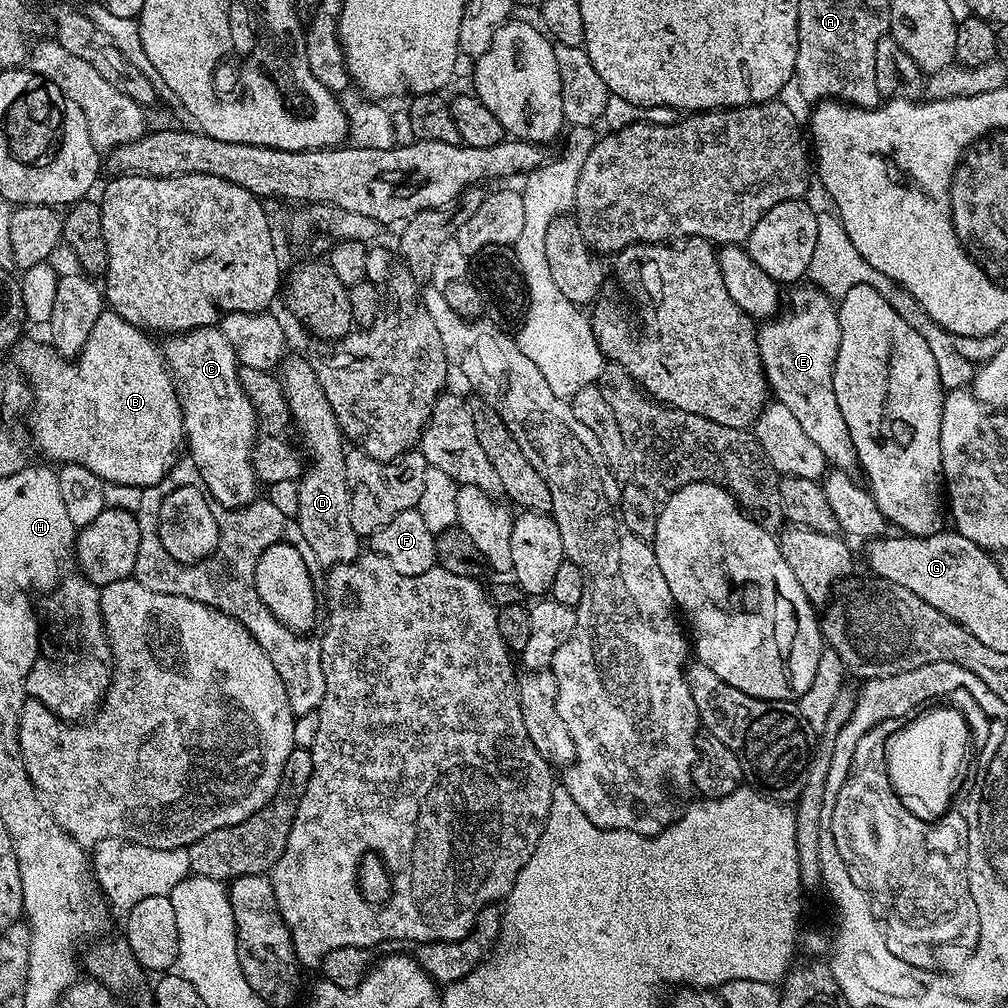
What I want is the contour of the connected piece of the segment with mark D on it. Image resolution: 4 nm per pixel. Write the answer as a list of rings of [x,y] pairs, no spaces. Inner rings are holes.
[[[303,355],[292,356],[279,365],[278,379],[284,397],[288,403],[294,428],[300,431],[304,439],[303,447],[308,447],[310,459],[299,477],[297,490],[298,506],[294,517],[302,530],[302,538],[310,542],[310,550],[314,560],[323,566],[348,564],[361,555],[361,537],[356,535],[354,526],[350,526],[350,494],[346,482],[346,451],[342,437],[342,429],[334,418],[334,410],[330,410],[330,402],[326,402],[326,394],[322,394],[322,386],[316,381],[314,370]]]

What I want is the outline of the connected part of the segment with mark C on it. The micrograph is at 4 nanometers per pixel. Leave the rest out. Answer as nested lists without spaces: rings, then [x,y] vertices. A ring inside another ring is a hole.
[[[218,326],[210,328],[195,328],[189,332],[177,332],[169,335],[165,344],[162,344],[162,351],[164,354],[164,362],[168,365],[169,372],[175,377],[177,389],[180,394],[180,408],[182,410],[182,418],[184,419],[184,439],[186,441],[186,452],[190,455],[191,464],[198,470],[198,474],[202,478],[204,487],[208,495],[214,497],[222,506],[227,508],[244,508],[251,504],[253,500],[257,499],[258,492],[256,492],[256,484],[258,485],[258,477],[256,468],[252,465],[252,454],[257,438],[256,427],[256,407],[250,402],[250,398],[246,394],[246,390],[240,381],[240,368],[236,359],[236,351],[234,346],[230,346],[230,342],[226,342],[226,334],[222,334],[222,330]]]

